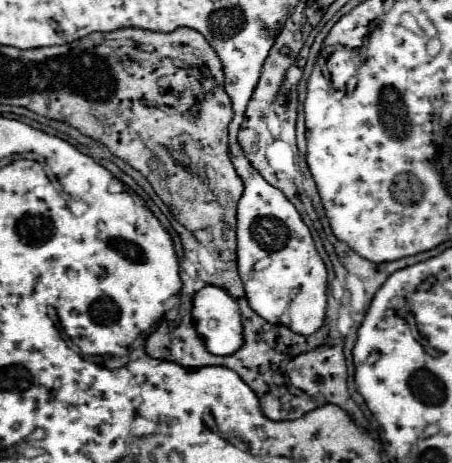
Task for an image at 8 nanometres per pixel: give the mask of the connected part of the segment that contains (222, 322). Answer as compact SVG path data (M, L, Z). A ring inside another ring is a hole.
M205 284L201 290L195 292L191 316L193 316L193 322L195 322L197 334L203 338L205 348L209 348L211 354L215 354L215 356L231 356L243 346L241 312L239 312L237 302L229 296L227 290L223 290L219 286L213 286L213 284Z

